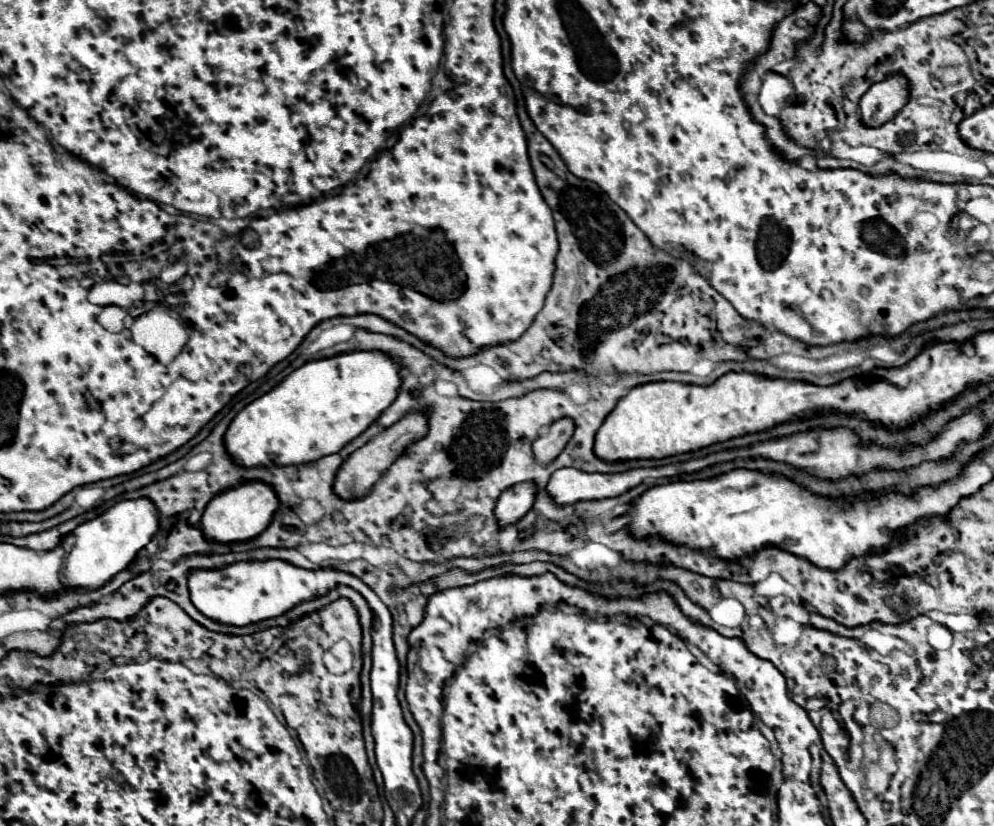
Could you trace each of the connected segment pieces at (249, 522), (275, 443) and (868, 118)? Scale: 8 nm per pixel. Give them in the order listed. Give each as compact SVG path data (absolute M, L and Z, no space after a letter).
M248 481L248 483L238 483L236 487L230 487L228 491L222 491L220 495L214 495L204 509L202 515L202 529L206 539L210 541L246 541L256 535L260 535L268 525L278 509L280 501L270 483L260 483L260 481Z
M352 351L308 361L234 417L224 435L226 449L244 467L298 465L338 453L396 399L400 369L400 359L384 351Z
M890 75L874 83L860 99L860 115L864 125L878 127L890 121L910 99L908 79L904 75Z

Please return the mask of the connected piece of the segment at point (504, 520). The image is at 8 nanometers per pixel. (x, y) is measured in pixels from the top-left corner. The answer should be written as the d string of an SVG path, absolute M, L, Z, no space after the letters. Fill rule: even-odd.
M524 481L524 483L516 483L512 487L508 487L496 505L496 517L500 521L500 525L508 525L508 523L516 523L520 521L534 505L536 501L536 483L532 481Z

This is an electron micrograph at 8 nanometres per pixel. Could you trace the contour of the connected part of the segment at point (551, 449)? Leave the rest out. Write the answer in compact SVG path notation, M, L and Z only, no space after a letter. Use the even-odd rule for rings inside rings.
M558 419L556 423L552 423L546 429L546 433L542 433L532 445L536 459L544 461L544 463L554 461L566 447L566 443L570 441L572 433L574 433L572 419Z

